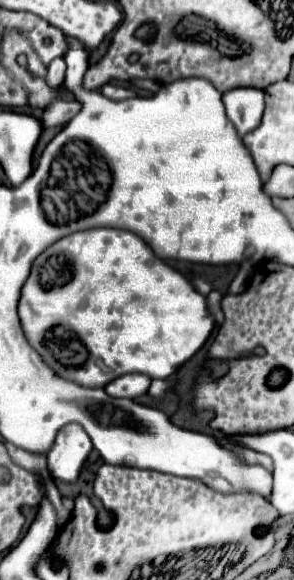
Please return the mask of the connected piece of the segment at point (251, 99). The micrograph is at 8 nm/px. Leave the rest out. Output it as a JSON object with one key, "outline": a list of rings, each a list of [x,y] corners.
{"outline":[[[237,87],[223,93],[223,103],[227,117],[235,125],[237,133],[243,137],[261,123],[263,115],[263,91],[253,87]]]}

